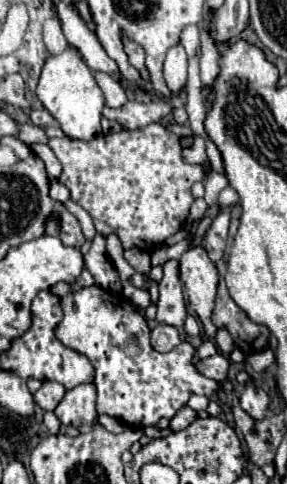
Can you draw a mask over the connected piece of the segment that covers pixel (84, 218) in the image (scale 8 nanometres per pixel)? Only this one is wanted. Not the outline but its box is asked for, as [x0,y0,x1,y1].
[64,202,96,238]

